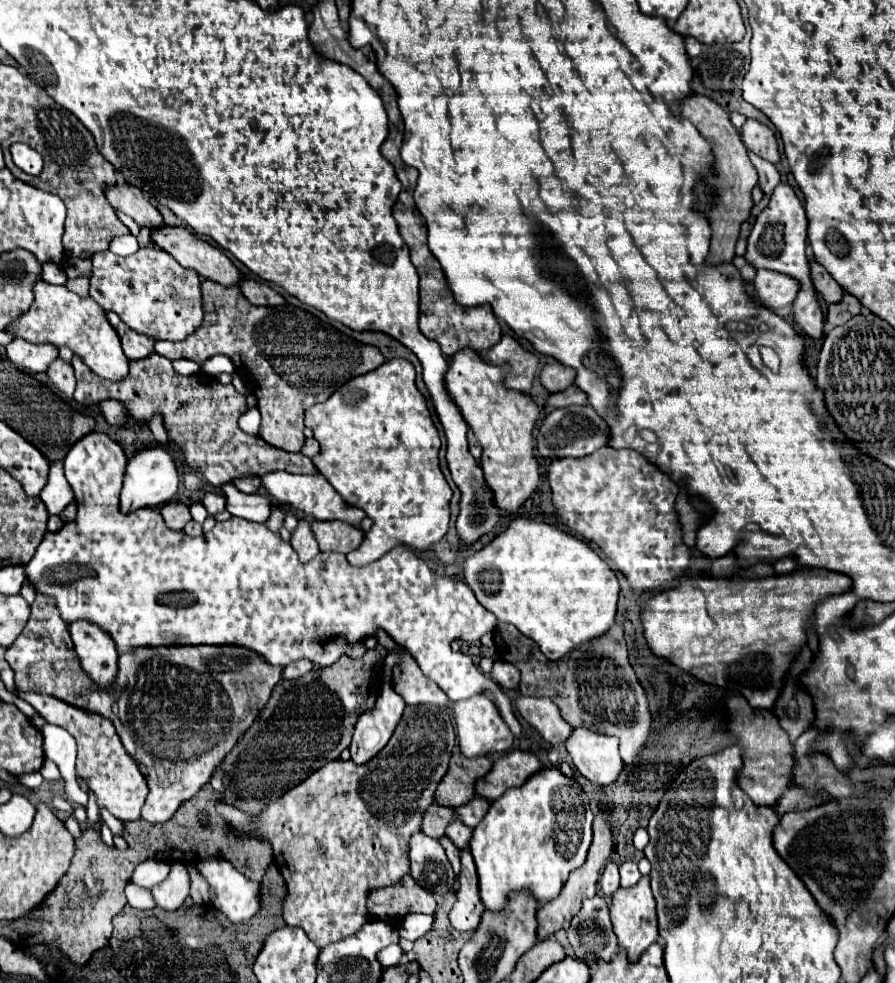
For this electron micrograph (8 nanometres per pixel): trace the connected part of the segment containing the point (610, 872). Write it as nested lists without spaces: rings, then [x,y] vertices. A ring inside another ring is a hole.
[[[610,860],[610,862],[606,864],[606,868],[604,868],[604,872],[602,872],[600,886],[602,886],[602,890],[604,890],[606,896],[612,896],[612,894],[616,892],[616,888],[620,886],[620,874],[618,874],[618,868],[620,868],[620,864],[614,862],[614,860]]]

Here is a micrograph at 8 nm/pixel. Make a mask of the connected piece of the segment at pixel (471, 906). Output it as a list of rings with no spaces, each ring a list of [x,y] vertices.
[[[468,846],[460,850],[460,860],[462,860],[462,870],[458,876],[460,888],[456,892],[458,900],[450,910],[450,922],[456,930],[472,930],[472,924],[478,924],[482,918],[484,906],[478,898],[478,876]]]

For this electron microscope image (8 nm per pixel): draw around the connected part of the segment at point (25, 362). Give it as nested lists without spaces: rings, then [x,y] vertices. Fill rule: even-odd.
[[[16,338],[6,346],[6,354],[8,354],[10,362],[14,362],[18,368],[46,372],[50,362],[54,362],[58,358],[58,348],[50,346],[50,344],[36,346],[26,340]]]

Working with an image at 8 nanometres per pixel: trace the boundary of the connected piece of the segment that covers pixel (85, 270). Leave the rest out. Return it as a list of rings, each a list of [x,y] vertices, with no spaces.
[[[70,258],[64,266],[68,278],[90,278],[92,276],[92,260],[90,258]]]

